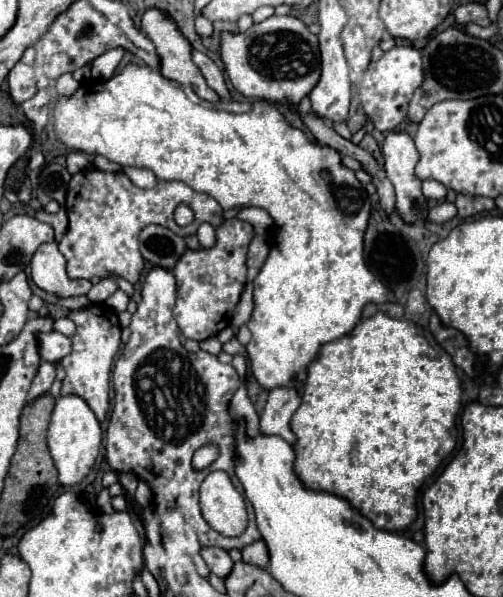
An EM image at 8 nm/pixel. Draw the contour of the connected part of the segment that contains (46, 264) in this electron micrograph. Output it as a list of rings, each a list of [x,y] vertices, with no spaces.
[[[44,243],[32,257],[30,263],[32,281],[58,297],[78,297],[86,295],[92,287],[86,279],[70,279],[66,273],[64,255],[58,251],[58,243]]]

